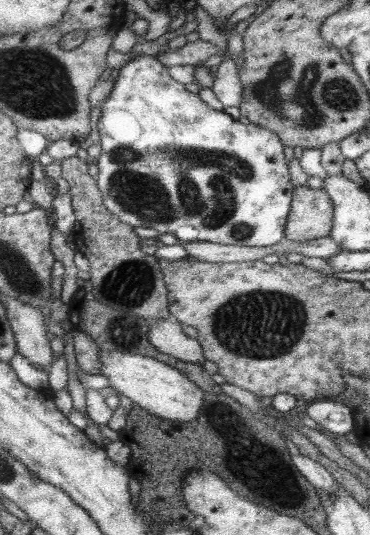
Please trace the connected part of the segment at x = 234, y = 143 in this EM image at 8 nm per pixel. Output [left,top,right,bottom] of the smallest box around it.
[93,54,293,247]

